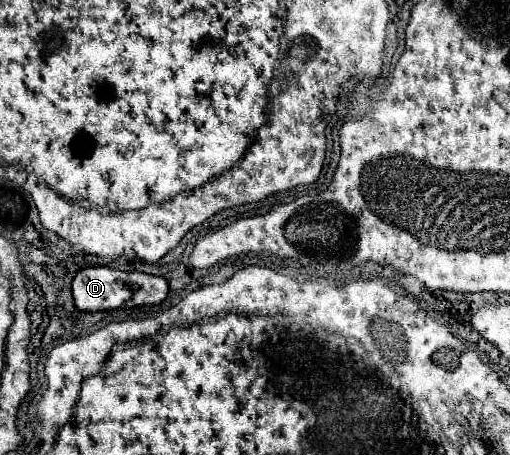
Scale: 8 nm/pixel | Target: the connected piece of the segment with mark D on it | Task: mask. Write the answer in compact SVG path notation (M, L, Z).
M109 266L83 268L73 278L73 300L79 310L113 310L113 308L133 308L145 304L159 304L167 296L167 280L161 276L149 276L143 272L123 272Z

